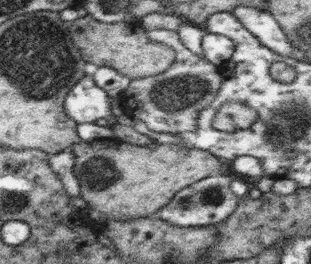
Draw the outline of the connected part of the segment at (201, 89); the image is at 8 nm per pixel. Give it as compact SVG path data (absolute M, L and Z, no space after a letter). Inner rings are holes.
M154 29L146 32L148 39L162 42L175 50L175 59L166 71L150 77L130 80L120 99L128 111L144 109L146 113L130 113L130 117L142 119L158 133L181 134L195 132L199 125L199 112L206 108L215 98L222 78L216 66L205 59L200 59L195 53L187 50L180 42L174 30ZM150 99L161 101L160 106L154 107ZM166 100L166 109L162 111L162 102Z

